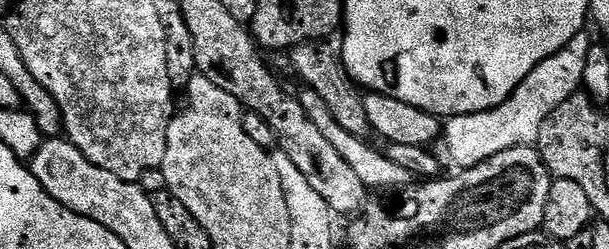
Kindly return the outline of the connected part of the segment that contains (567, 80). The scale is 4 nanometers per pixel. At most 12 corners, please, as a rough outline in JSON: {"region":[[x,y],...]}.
{"region":[[582,31],[499,107],[448,118],[458,170],[533,145],[545,117],[582,88]]}

